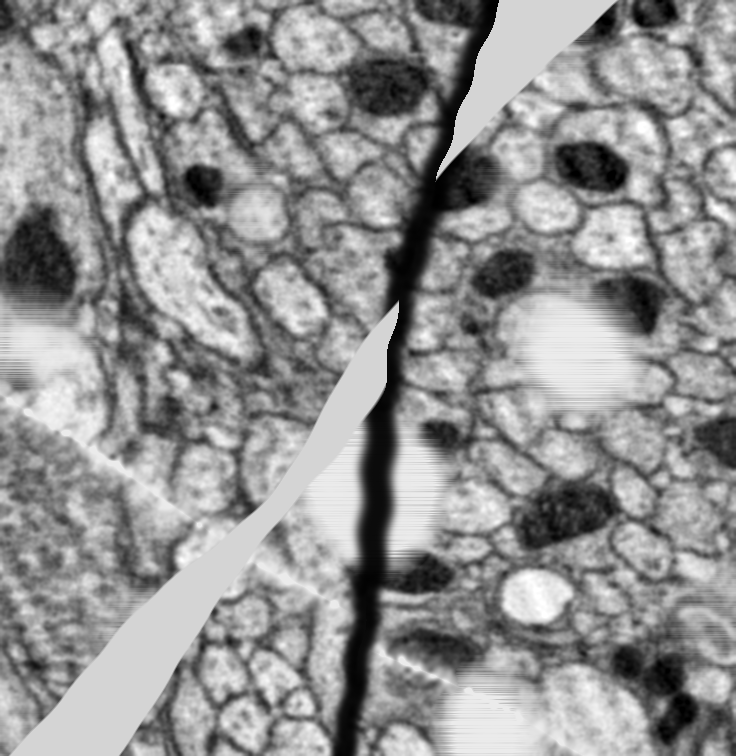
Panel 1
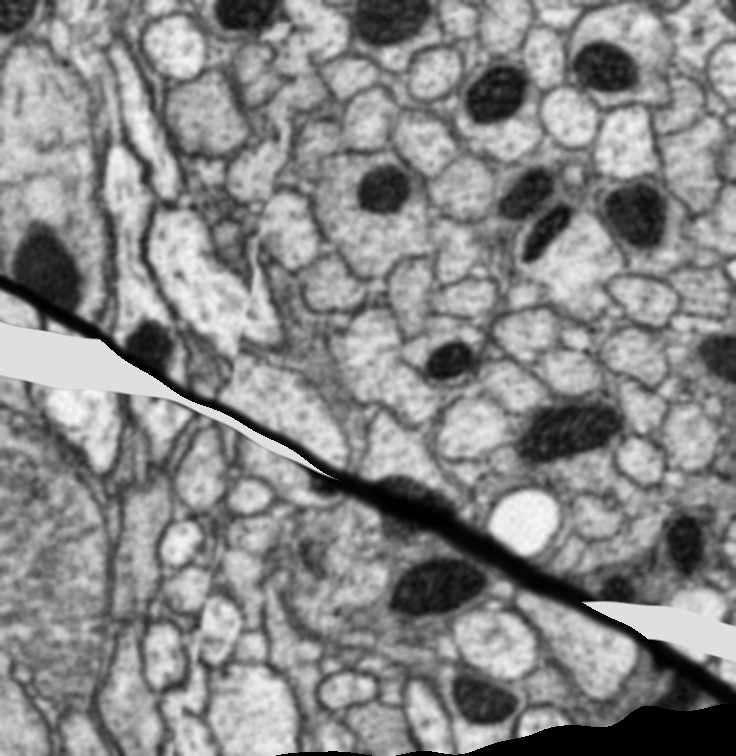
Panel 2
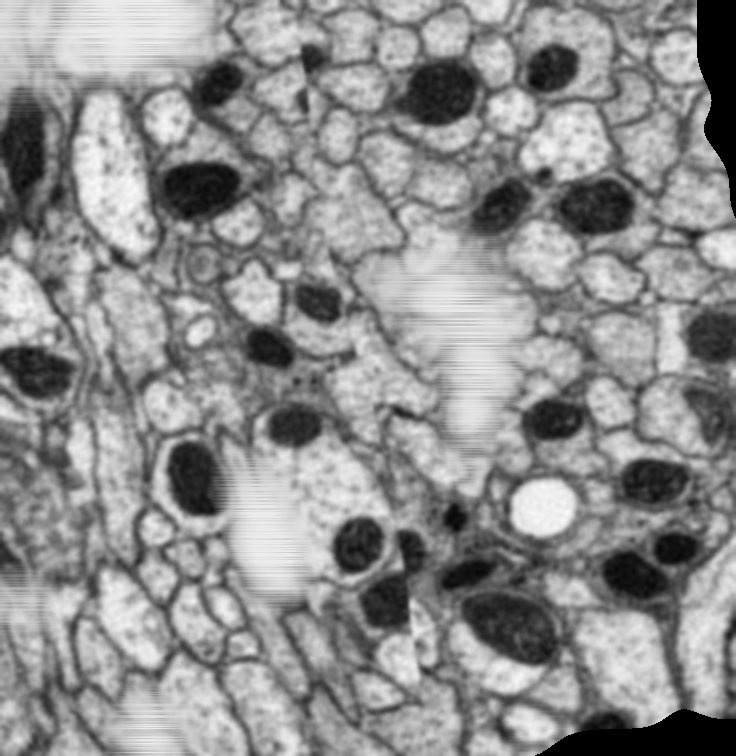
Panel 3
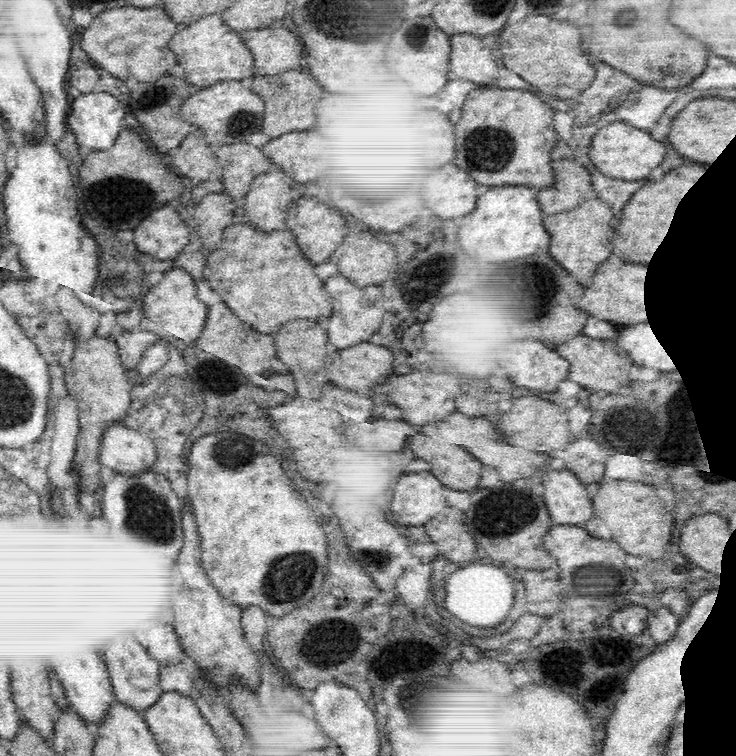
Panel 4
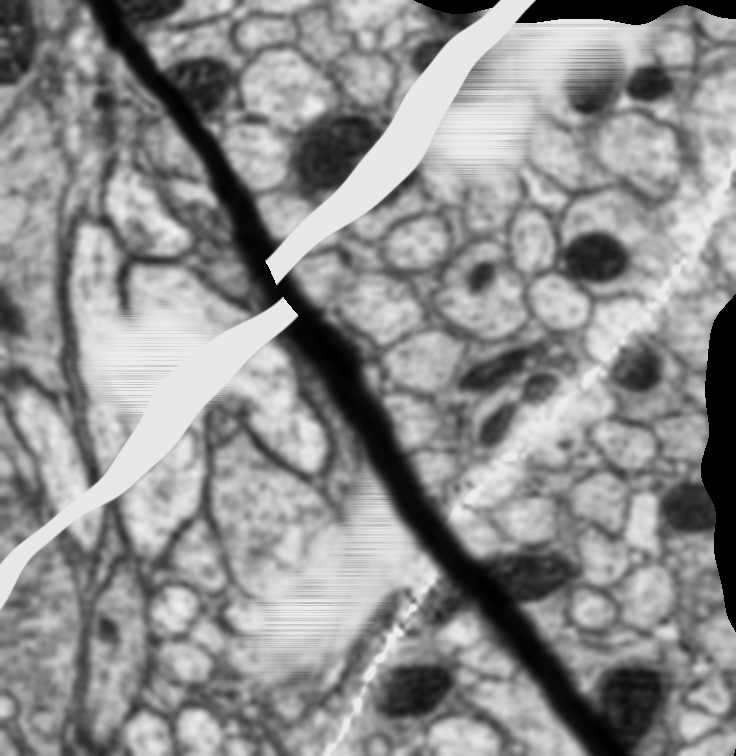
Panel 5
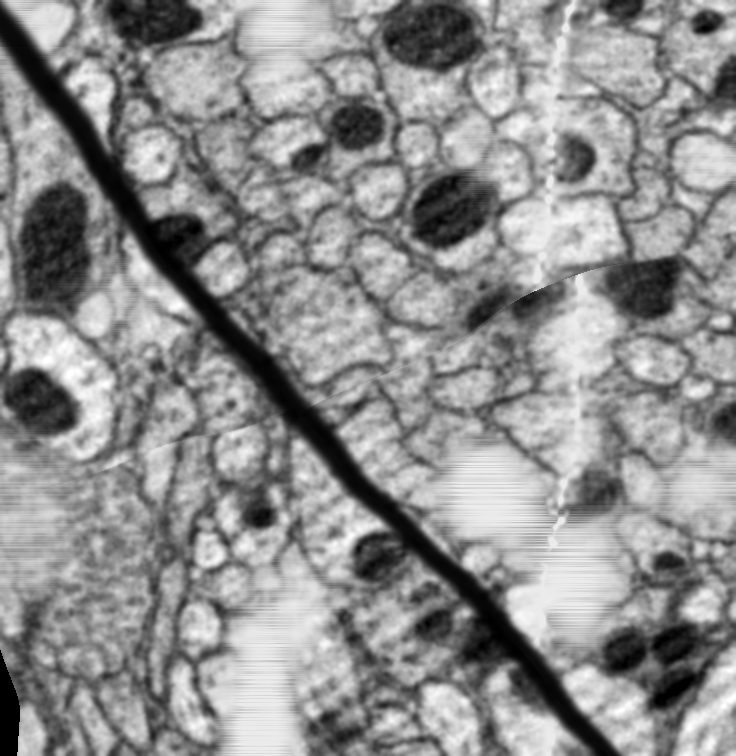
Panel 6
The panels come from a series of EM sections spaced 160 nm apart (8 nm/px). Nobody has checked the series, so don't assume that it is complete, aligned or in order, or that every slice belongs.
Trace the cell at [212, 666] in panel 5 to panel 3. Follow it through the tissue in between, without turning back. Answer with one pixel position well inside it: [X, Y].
[187, 555]

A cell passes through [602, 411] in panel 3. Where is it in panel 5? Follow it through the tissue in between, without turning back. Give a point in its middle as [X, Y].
[605, 560]

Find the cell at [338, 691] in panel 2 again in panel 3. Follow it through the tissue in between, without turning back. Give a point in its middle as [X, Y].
[374, 691]

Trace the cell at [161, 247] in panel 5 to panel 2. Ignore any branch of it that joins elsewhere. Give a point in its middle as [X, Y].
[150, 141]

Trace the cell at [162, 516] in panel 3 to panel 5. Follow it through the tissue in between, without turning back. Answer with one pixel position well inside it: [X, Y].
[174, 610]

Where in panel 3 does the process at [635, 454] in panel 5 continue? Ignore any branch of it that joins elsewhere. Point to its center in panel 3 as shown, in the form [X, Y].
[608, 279]

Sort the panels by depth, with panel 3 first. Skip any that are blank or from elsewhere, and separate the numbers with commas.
3, 4, 6, 1, 2, 5

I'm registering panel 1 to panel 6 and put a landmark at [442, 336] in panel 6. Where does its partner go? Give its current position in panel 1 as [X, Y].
[450, 300]

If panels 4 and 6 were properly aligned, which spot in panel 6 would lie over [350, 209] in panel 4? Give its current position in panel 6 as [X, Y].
[412, 248]

